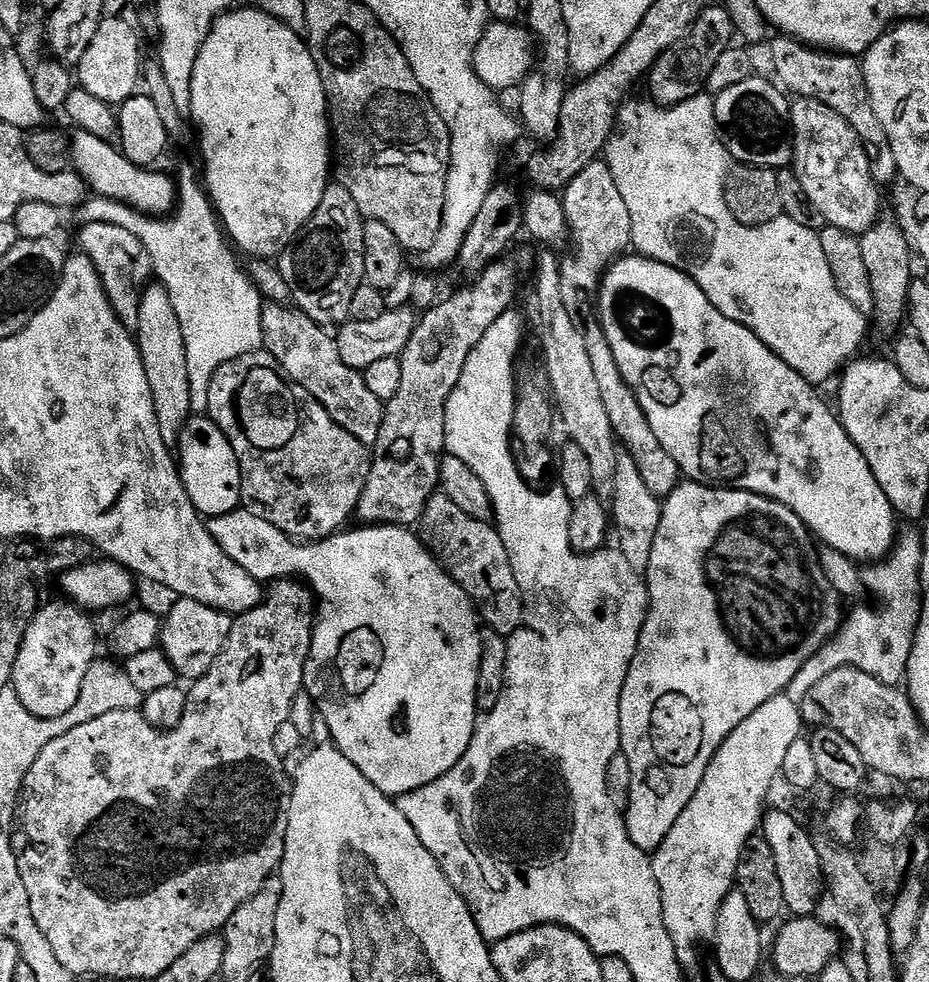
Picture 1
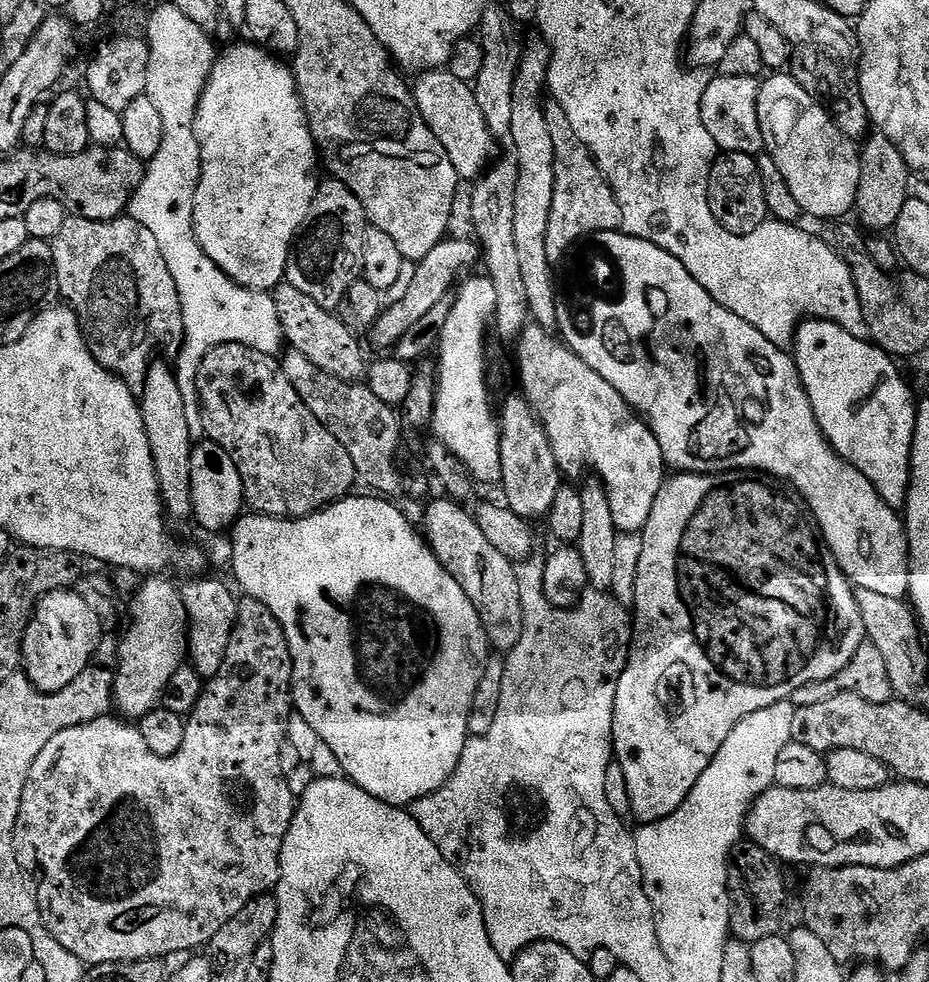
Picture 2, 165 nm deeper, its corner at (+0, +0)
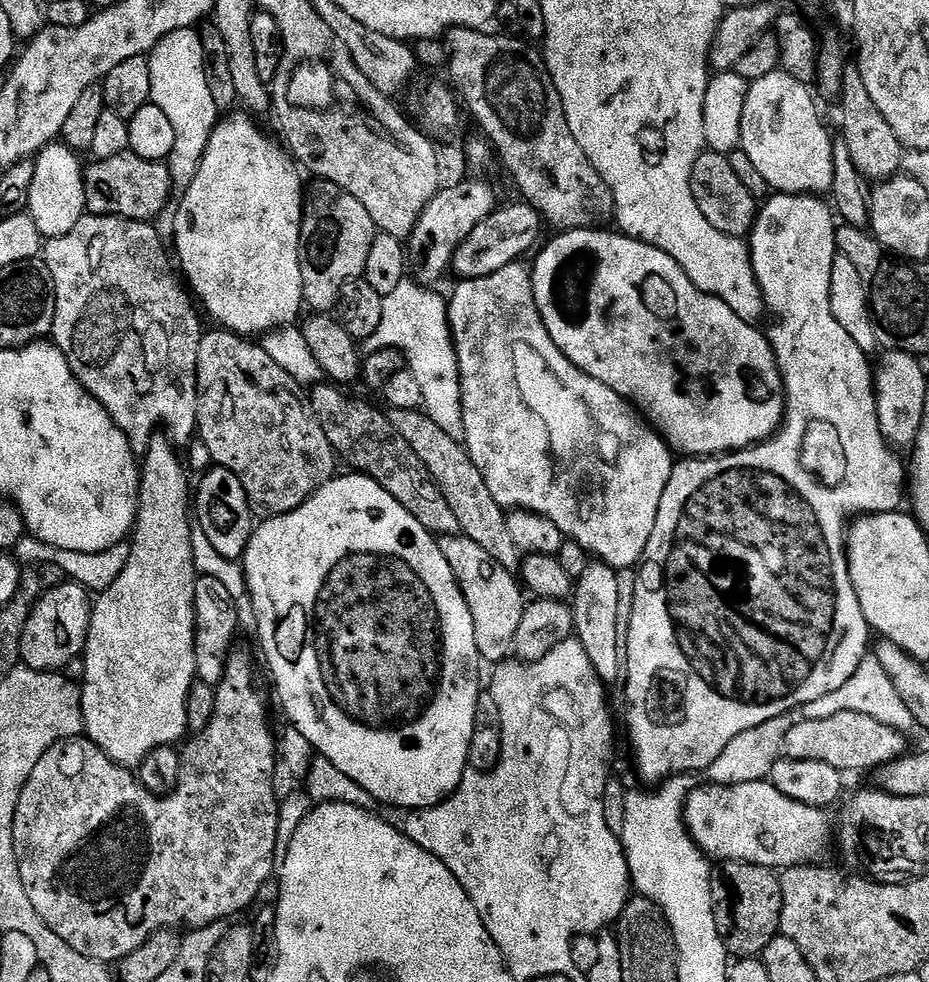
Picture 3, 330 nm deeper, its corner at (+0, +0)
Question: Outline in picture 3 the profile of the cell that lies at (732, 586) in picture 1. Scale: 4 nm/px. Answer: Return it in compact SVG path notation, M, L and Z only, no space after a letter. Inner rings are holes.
M816 194L769 195L759 205L756 221L746 240L754 278L760 287L770 320L772 316L772 325L766 328L766 335L772 343L784 379L784 423L772 439L762 444L754 444L738 452L725 452L719 456L681 459L673 467L670 482L666 482L662 502L658 502L654 534L650 534L644 559L638 565L633 614L629 618L628 685L622 696L623 699L628 699L628 736L632 739L636 768L640 771L641 778L649 780L647 783L652 786L683 777L683 772L703 773L720 757L722 750L726 750L726 746L730 746L730 742L738 738L738 734L754 730L754 726L762 726L762 722L770 722L770 718L795 713L806 702L814 702L826 694L834 694L838 686L846 686L846 682L850 682L850 678L870 652L870 629L848 573L846 522L873 512L897 511L903 505L900 503L906 500L906 464L896 457L899 455L882 434L882 426L878 422L873 361L868 361L871 360L869 353L858 350L858 342L854 342L854 338L850 338L850 334L842 330L842 322L834 318L832 271L838 255L838 220L833 209L820 200L823 199Z

